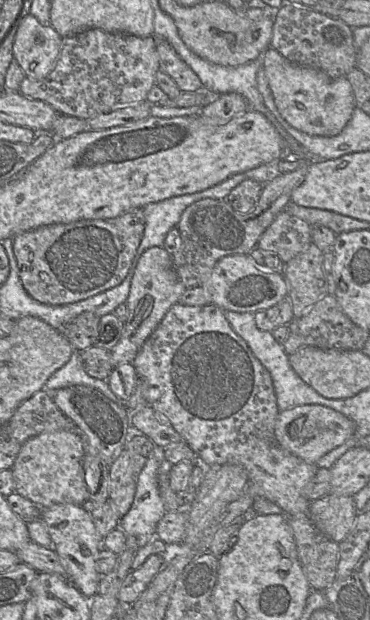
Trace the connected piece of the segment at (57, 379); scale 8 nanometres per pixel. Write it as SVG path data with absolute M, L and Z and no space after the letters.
M74 350L70 360L47 380L45 390L53 393L59 389L77 385L92 387L113 402L124 405L124 402L112 392L106 380L93 378L85 372L80 352Z

